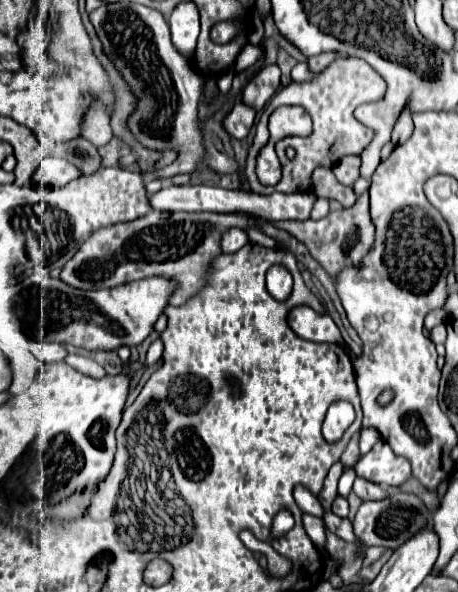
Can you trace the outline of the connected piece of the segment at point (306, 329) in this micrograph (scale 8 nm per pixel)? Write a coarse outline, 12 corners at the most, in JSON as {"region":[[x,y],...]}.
{"region":[[309,306],[289,313],[289,326],[311,342],[343,344],[329,314]]}

